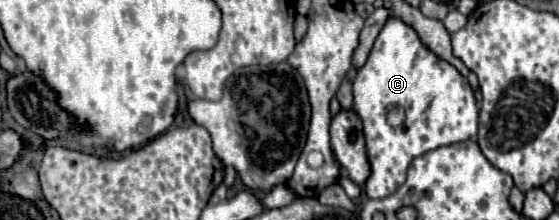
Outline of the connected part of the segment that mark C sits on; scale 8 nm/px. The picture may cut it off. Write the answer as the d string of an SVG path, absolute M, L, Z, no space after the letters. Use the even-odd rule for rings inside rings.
M397 16L387 18L365 66L357 70L353 96L353 108L363 122L367 156L371 162L371 176L365 182L369 198L393 194L405 182L413 158L445 144L475 138L477 132L479 110L469 82L451 64L425 48L417 32ZM389 106L405 108L407 114L401 126L391 126L387 122Z

